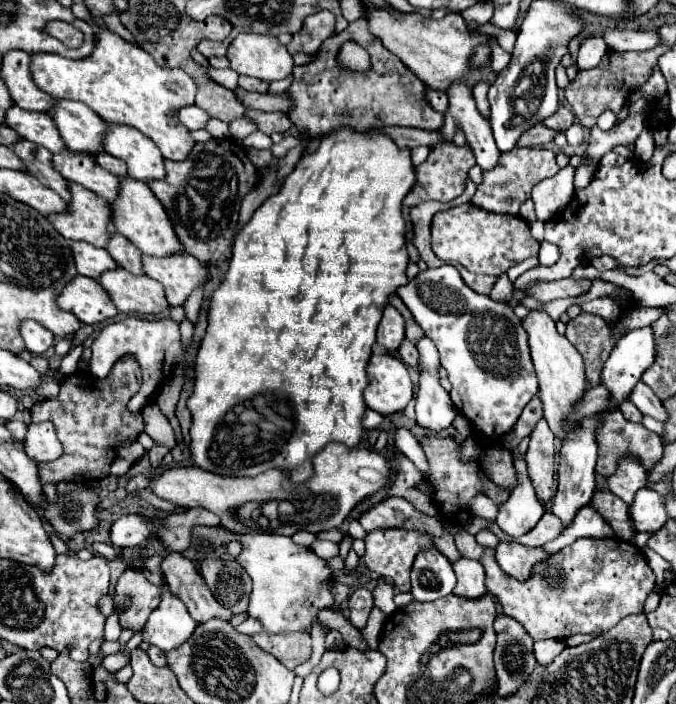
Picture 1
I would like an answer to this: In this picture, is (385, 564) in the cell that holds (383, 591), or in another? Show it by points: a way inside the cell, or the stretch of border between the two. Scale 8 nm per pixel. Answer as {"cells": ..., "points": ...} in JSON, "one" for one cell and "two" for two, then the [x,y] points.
{"cells":"two","points":[[376,577],[385,577],[388,578],[388,580],[391,580],[393,585],[395,585],[396,592]]}

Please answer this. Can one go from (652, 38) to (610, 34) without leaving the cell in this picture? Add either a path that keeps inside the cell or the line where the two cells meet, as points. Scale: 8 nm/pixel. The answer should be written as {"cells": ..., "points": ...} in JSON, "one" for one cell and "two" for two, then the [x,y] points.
{"cells":"one","points":[[631,35]]}

